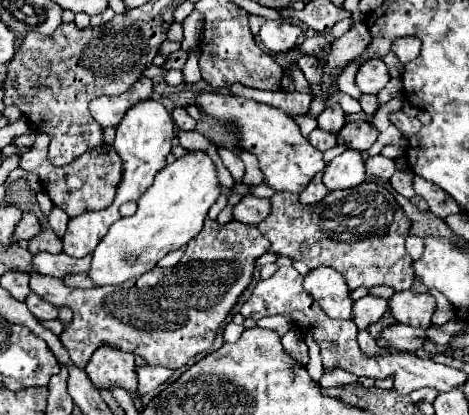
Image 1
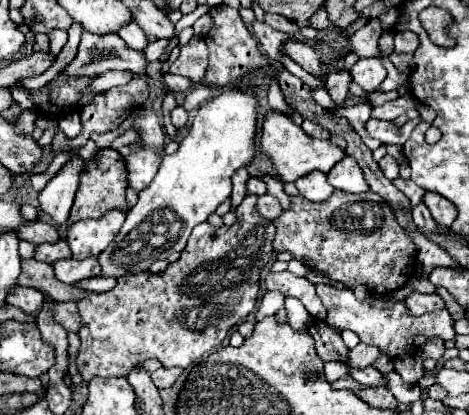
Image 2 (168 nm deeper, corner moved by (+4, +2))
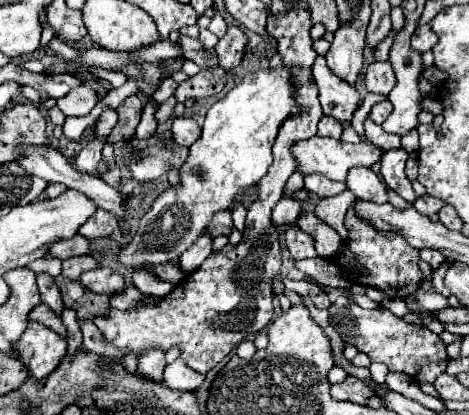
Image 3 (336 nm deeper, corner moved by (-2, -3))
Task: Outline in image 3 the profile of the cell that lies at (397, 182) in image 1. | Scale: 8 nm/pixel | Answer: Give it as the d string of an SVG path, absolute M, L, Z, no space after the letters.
M422 195L414 201L414 207L420 215L434 215L438 213L438 209L444 205L442 199L436 199L436 197L430 197L430 195Z

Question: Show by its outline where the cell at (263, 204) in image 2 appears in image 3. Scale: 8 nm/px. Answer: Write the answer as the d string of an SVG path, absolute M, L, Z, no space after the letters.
M284 197L284 199L280 199L274 205L274 209L272 209L272 221L276 225L292 225L292 223L296 223L300 211L302 211L302 207L300 207L300 203L296 199L286 199Z

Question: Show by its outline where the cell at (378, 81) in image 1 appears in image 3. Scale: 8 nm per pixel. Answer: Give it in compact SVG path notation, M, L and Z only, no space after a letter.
M378 61L368 65L364 79L366 79L366 89L370 93L380 93L380 95L388 95L396 85L396 77L390 61L382 61L382 63Z

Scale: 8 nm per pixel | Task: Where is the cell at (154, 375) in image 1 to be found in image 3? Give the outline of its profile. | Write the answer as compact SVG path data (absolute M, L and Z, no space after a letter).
M176 359L172 365L166 367L164 381L166 381L166 387L170 387L170 389L194 391L204 381L204 375L190 369L182 359Z

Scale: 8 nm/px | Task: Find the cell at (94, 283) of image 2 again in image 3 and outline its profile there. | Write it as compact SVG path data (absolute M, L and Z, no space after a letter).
M128 285L126 291L118 295L110 295L110 305L116 309L128 309L134 307L134 303L140 303L142 299L146 299L146 295L142 295L134 285Z

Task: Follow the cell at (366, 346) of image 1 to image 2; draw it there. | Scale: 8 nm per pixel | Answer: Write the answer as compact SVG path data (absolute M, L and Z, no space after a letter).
M360 342L356 348L352 348L352 350L350 350L350 354L348 354L350 364L352 364L352 366L358 366L358 368L370 366L378 356L380 356L380 350L376 350L374 346L362 344L362 342Z

